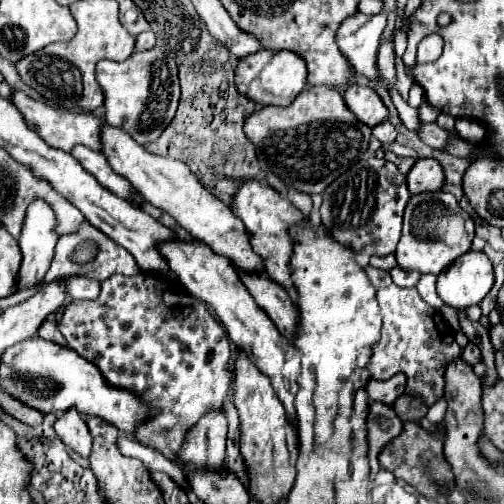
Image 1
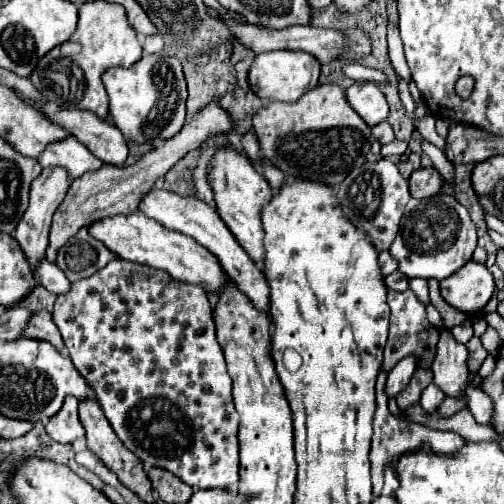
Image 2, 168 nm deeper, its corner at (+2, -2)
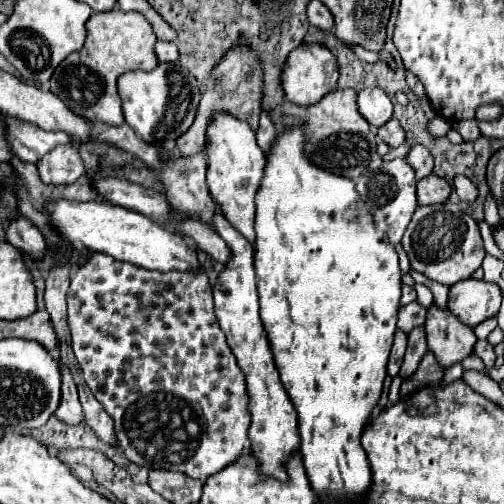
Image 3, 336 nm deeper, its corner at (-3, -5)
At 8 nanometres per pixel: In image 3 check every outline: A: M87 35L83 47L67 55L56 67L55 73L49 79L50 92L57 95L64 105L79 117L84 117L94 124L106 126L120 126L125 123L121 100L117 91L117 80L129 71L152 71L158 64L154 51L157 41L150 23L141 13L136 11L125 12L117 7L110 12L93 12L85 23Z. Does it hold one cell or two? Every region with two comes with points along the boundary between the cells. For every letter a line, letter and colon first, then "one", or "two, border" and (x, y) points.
A: one

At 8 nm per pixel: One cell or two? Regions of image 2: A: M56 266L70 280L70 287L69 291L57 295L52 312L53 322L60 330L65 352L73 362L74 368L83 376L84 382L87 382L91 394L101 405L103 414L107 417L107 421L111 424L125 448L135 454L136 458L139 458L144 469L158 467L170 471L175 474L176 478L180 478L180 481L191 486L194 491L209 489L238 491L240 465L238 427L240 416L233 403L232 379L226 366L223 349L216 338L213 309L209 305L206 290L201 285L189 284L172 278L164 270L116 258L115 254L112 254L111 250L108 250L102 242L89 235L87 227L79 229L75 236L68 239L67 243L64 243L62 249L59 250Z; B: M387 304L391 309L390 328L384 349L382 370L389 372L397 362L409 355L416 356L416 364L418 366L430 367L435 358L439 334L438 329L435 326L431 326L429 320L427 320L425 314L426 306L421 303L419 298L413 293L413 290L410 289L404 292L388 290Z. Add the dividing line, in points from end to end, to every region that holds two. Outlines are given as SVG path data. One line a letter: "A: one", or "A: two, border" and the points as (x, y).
A: two, border (115, 258), (112, 258), (103, 267), (87, 277), (80, 277), (70, 282)
B: one

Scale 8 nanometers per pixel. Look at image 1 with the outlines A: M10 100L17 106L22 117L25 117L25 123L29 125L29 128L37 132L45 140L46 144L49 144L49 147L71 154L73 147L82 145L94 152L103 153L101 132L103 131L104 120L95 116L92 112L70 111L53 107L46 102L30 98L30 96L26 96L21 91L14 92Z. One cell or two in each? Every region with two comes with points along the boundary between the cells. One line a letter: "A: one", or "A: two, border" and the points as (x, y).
A: one

